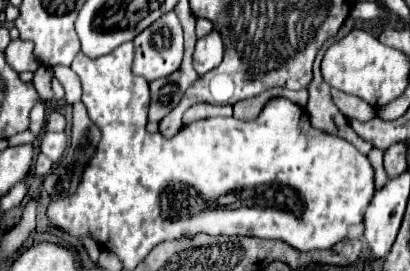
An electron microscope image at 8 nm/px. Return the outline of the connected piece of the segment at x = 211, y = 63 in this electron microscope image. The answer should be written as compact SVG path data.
M214 30L208 36L200 38L194 50L194 68L202 76L210 70L214 70L222 62L222 38Z

